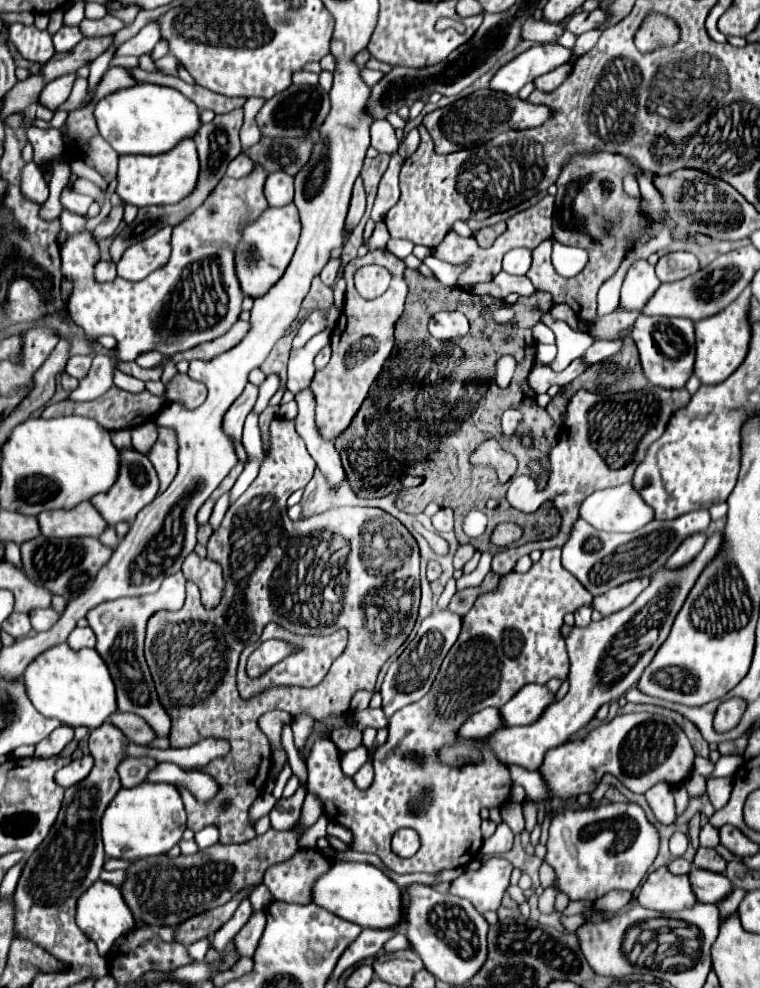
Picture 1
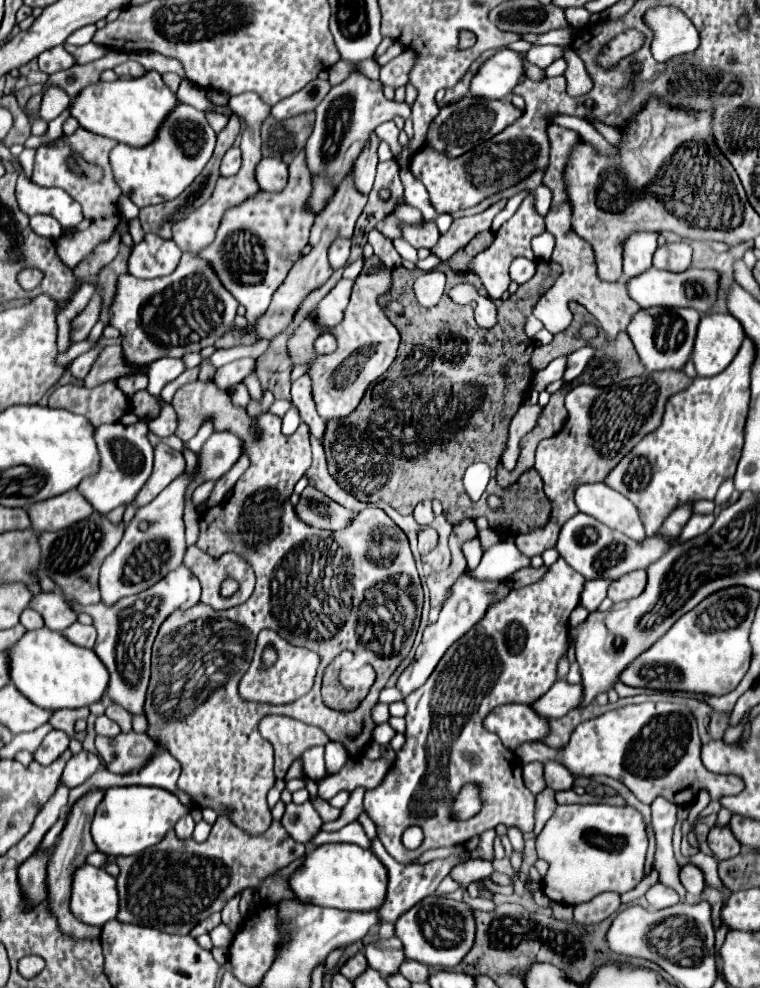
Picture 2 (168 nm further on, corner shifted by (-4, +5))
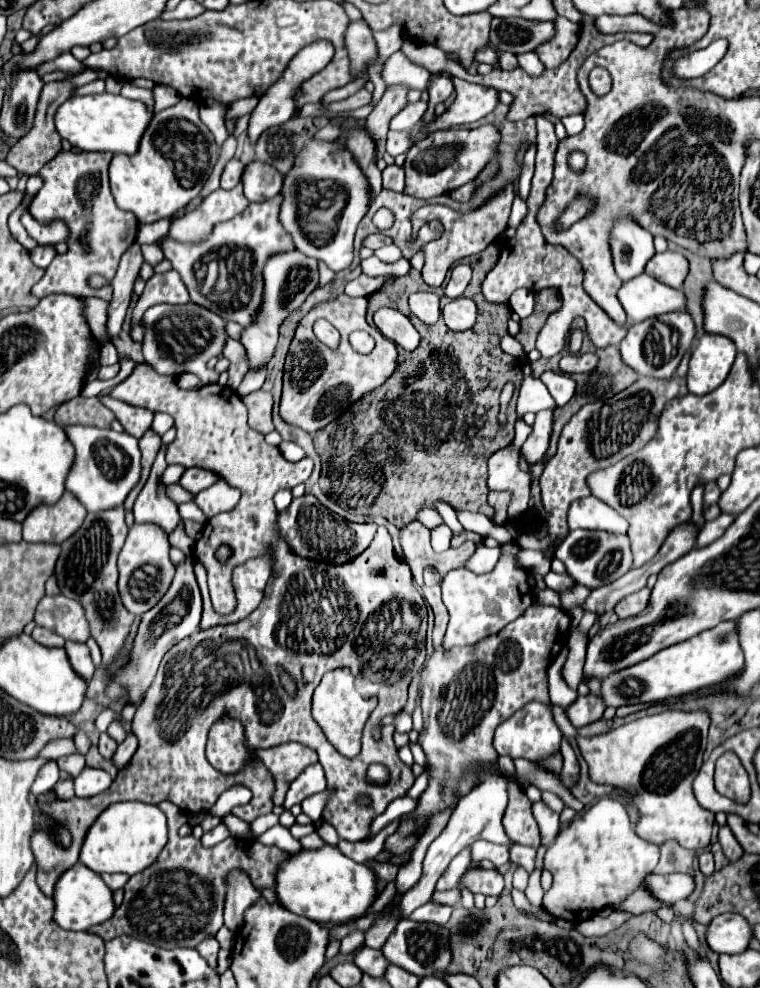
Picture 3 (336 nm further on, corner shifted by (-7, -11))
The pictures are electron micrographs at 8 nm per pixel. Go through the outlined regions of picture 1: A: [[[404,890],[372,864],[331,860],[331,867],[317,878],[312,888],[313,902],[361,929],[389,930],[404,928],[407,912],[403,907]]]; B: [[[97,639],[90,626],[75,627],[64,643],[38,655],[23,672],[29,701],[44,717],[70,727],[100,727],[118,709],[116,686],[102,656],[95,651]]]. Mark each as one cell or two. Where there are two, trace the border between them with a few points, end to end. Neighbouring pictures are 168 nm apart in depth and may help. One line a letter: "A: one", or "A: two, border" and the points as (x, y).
A: one
B: two, border (65, 641), (72, 649), (76, 650), (84, 647), (94, 648)

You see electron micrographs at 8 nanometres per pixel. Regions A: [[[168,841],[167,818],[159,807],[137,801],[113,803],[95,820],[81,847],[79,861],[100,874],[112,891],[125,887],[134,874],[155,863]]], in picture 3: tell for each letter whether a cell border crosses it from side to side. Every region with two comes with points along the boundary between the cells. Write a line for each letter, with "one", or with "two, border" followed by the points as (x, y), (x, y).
A: two, border (100, 875), (104, 872), (124, 872), (129, 877)

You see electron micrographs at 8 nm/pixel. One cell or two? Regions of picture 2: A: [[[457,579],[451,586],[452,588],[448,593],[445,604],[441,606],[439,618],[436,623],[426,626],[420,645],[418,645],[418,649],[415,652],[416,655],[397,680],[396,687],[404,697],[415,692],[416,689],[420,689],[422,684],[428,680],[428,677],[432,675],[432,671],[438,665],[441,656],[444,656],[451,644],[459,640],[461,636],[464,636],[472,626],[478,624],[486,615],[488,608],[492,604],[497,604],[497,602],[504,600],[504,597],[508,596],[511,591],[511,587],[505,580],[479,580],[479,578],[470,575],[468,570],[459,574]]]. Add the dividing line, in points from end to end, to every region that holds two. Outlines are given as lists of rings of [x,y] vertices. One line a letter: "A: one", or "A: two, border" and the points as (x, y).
A: one

